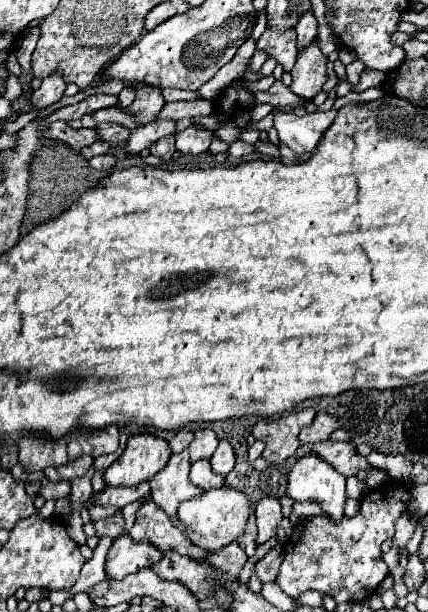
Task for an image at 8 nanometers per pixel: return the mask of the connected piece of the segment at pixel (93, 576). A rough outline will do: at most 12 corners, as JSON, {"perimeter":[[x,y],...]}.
{"perimeter":[[99,538],[93,558],[81,568],[77,592],[107,578],[105,556],[113,538]]}

